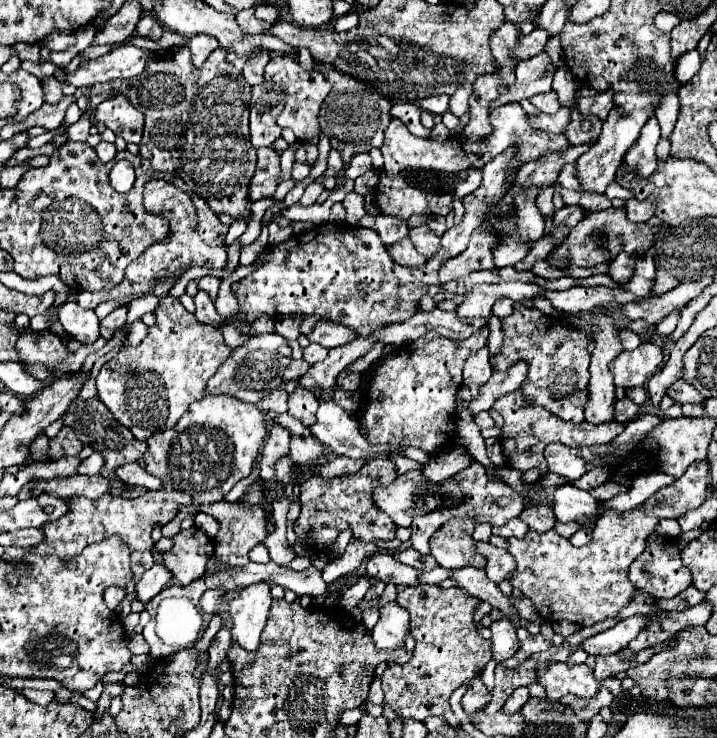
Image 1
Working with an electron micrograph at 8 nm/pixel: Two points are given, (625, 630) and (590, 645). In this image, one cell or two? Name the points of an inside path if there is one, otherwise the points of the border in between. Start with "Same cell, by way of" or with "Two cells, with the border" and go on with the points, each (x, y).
Same cell, by way of (607, 640)

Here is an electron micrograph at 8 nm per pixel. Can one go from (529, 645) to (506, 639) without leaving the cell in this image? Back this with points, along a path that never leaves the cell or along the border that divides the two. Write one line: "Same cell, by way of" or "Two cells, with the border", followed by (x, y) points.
Two cells, with the border (501, 663), (504, 659), (509, 659), (510, 657), (513, 657), (514, 653), (517, 653), (519, 651), (519, 639), (516, 635), (517, 628)

